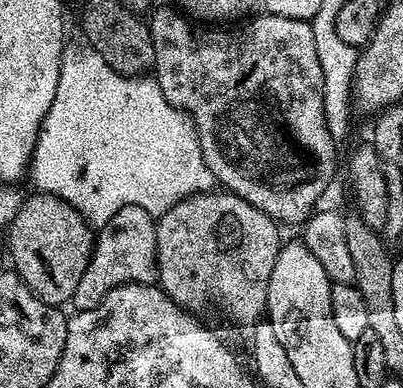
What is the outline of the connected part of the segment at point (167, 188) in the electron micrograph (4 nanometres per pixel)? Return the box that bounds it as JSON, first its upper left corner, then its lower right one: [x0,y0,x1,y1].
[29,43,216,227]

